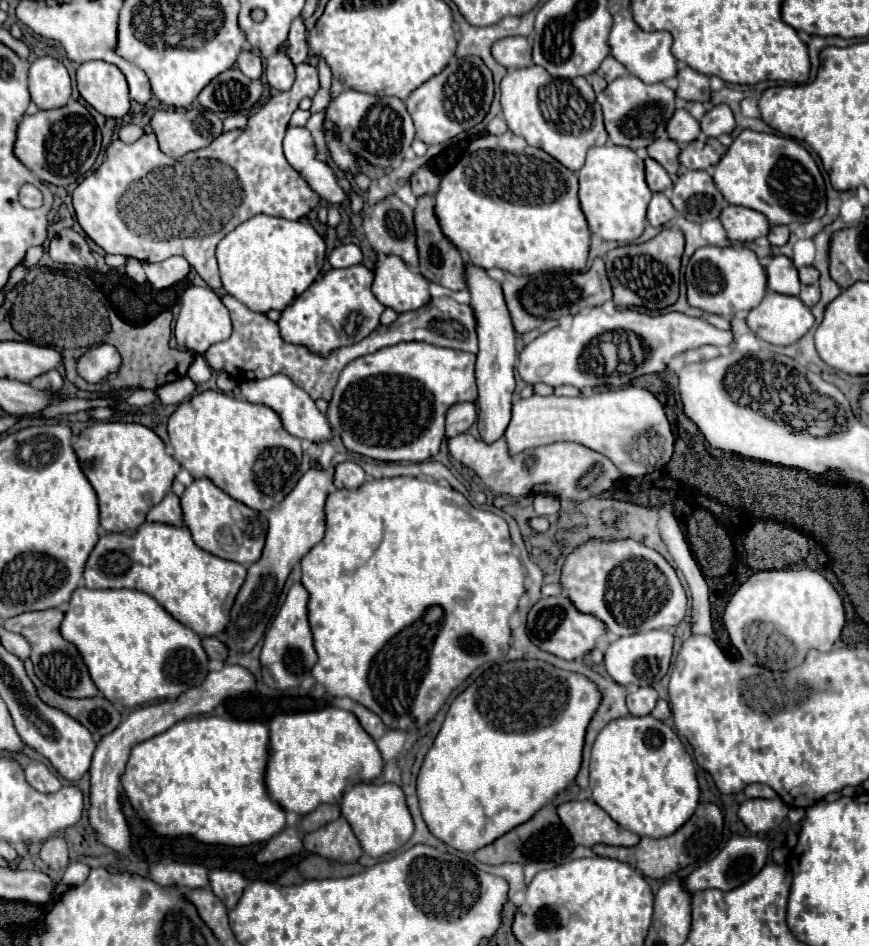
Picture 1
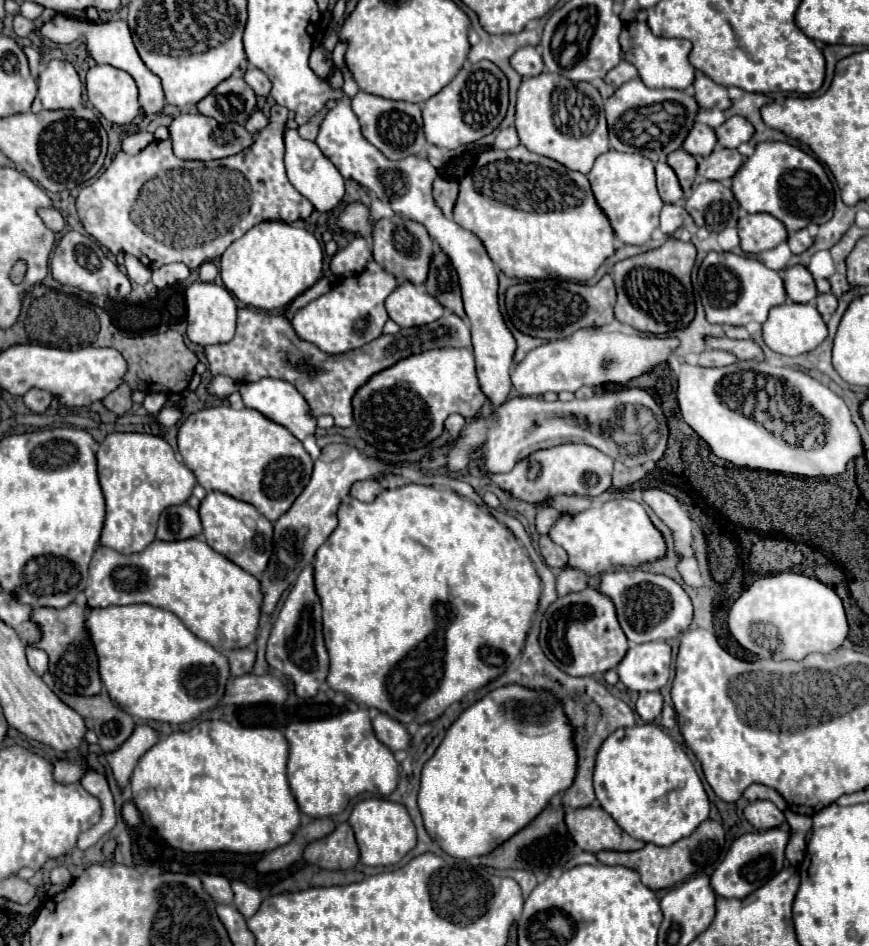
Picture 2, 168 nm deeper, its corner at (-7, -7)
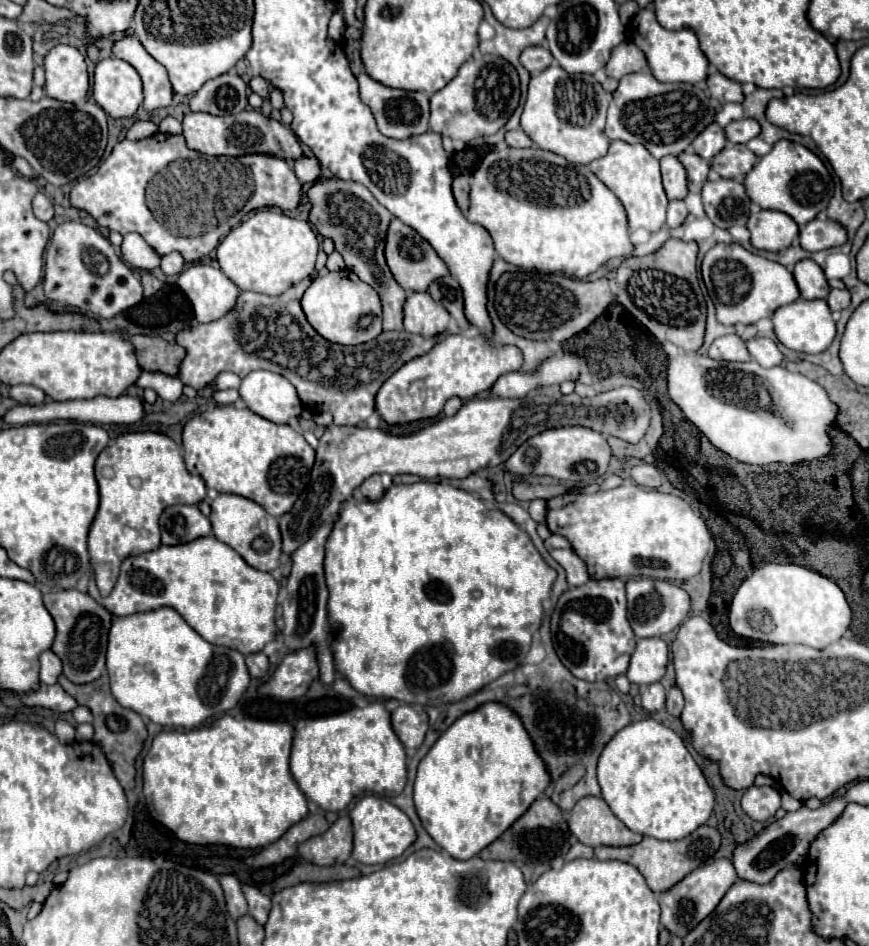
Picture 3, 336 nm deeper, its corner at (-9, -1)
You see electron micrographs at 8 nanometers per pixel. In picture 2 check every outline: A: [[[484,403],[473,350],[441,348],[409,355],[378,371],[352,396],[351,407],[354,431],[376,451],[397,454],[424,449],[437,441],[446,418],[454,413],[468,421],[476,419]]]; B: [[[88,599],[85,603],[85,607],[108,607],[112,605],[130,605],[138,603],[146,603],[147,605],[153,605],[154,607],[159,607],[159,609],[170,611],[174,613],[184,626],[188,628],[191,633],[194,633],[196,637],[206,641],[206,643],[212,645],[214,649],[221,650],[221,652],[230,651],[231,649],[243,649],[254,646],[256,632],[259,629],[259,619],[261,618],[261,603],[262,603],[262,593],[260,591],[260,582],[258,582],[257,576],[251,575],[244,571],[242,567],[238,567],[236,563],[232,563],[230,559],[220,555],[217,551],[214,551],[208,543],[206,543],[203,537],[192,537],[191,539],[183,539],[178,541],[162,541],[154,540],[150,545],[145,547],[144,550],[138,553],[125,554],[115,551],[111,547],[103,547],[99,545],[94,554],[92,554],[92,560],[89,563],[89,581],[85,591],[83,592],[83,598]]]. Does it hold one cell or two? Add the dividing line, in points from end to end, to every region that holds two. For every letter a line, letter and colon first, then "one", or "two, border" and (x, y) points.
A: one
B: one

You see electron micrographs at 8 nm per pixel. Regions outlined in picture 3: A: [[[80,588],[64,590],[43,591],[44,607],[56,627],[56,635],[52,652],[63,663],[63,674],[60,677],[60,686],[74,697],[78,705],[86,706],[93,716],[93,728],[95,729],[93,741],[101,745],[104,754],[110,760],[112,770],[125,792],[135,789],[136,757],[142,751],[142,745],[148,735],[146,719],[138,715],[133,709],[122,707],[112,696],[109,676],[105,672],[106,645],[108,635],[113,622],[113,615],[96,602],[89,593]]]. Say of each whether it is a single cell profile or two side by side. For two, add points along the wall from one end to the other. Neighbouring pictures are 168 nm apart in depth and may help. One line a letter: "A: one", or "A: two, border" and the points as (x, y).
A: two, border (104, 671), (96, 680), (85, 683), (71, 682), (66, 676)

